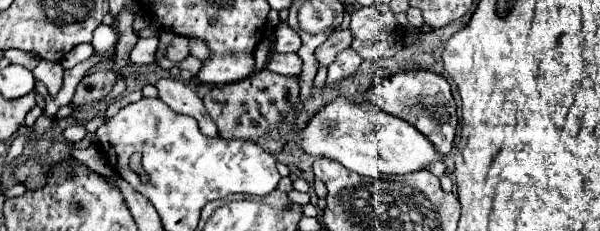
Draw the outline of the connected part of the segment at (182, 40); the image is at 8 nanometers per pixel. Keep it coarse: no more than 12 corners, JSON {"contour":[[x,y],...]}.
{"contour":[[176,35],[164,55],[180,63],[190,55],[188,39]]}

